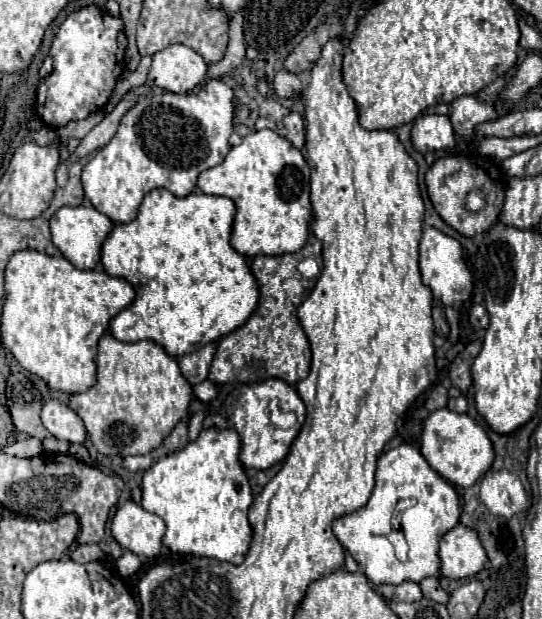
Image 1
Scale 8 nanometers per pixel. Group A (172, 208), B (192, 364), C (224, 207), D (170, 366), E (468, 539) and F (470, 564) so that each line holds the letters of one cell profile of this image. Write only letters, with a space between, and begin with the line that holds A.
A C
B
D
E F

